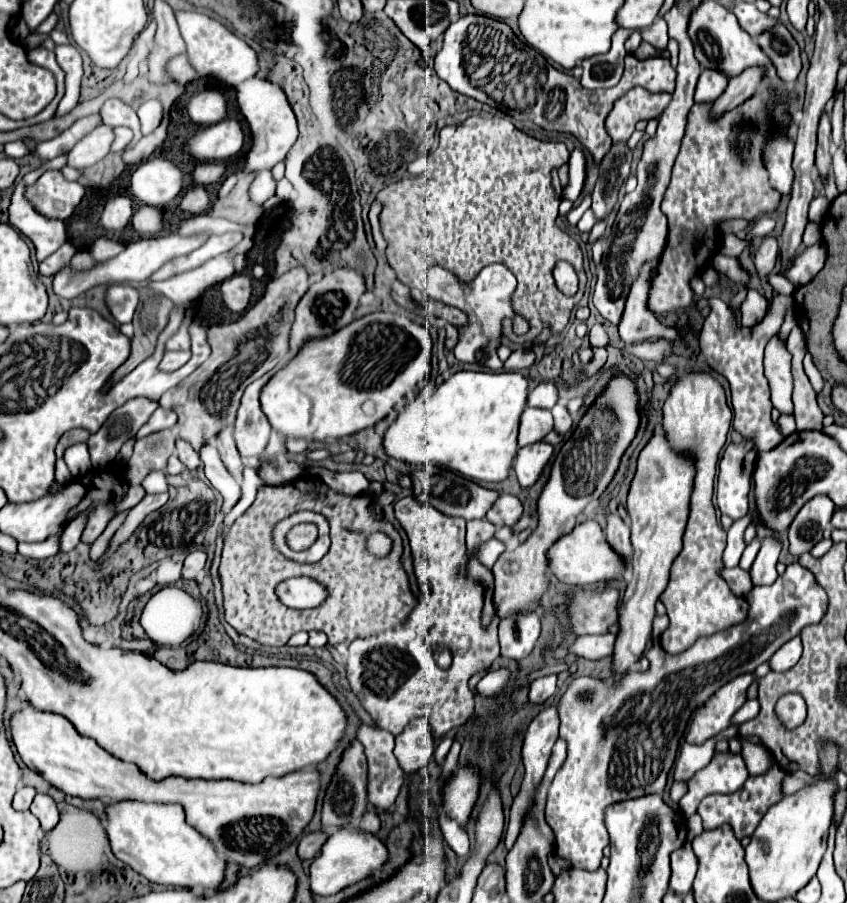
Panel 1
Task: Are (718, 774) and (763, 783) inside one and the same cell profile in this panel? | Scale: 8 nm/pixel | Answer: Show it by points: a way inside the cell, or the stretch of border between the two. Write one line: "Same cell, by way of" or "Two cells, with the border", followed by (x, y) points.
Two cells, with the border (697, 812), (703, 797), (708, 796), (708, 794), (735, 792), (742, 788), (749, 775)

